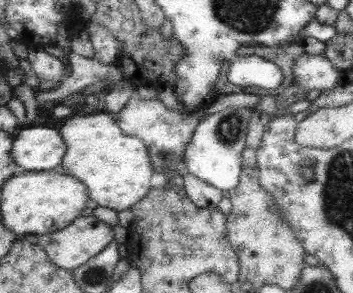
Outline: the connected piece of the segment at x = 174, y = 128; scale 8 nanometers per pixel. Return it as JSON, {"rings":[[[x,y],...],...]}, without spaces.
{"rings":[[[135,91],[116,117],[124,134],[140,138],[148,148],[154,171],[166,178],[171,170],[183,173],[185,168],[183,154],[187,145],[191,143],[199,118],[204,118],[204,110],[197,110],[191,114],[178,109],[168,110],[158,99],[142,97],[138,91]]]}

